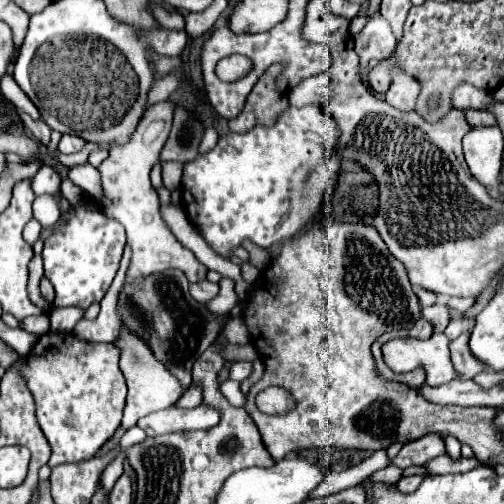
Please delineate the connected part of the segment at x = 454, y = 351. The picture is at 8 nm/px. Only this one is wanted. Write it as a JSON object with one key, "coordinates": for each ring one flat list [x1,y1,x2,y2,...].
{"coordinates":[[462,334,460,338,450,342,450,356,460,380,470,380,484,370,484,364,476,360,468,350,468,334]]}

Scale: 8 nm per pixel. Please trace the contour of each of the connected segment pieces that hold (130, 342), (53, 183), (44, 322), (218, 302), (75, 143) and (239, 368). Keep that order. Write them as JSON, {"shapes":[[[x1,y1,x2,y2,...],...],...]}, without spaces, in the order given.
{"shapes":[[[120,326,120,334,116,338,116,348,120,350,120,370,126,378,128,384,128,398,126,398,126,408,124,408,124,418,120,428,126,432,130,430,140,416,146,416,156,410,164,410,176,404,176,400,182,396,182,386,176,380,176,376,170,374,170,370,152,354,148,342,142,342,144,338,130,334,128,328]],[[42,166,32,178,32,190,37,196,38,194,54,194,60,190,60,182,62,182,62,176,50,168,50,166]],[[42,314,42,316,32,316,32,318,26,318,20,328,32,332,32,334,42,334,44,330,48,332,50,330,50,320,48,320,48,314]],[[222,278,220,280,220,294,216,296,216,300,210,300,206,306,210,306,214,312,230,312,238,302,234,302,234,284,230,278]],[[64,134,60,140,60,144,58,144,58,150,62,154,72,154,72,152,80,152,84,148,84,144,86,142,82,138,71,134]],[[236,362,236,364,230,368,230,378,232,378,232,380,238,380,238,382,246,380,250,374,252,374,252,364,250,364,250,362]]]}

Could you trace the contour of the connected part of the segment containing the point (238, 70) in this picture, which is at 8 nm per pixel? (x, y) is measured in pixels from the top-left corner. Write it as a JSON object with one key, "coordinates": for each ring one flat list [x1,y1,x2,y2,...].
{"coordinates":[[230,56,230,58,224,58,218,62,216,66,216,74,222,76,222,80,226,82,232,82,232,80,238,80,240,76,248,74,246,70,252,68,252,62,244,56]]}

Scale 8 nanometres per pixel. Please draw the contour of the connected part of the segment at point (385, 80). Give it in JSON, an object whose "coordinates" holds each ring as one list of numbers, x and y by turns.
{"coordinates":[[382,60,382,62,378,62,378,66,374,66,370,70,368,82,376,94,386,94,388,86,390,86,390,66,392,66,390,60]]}

